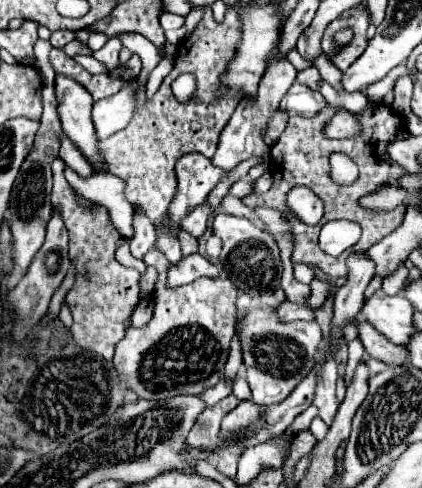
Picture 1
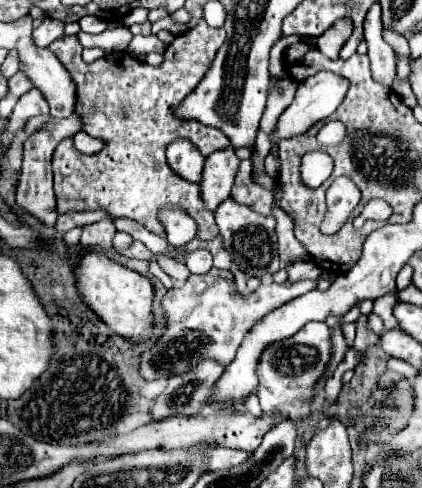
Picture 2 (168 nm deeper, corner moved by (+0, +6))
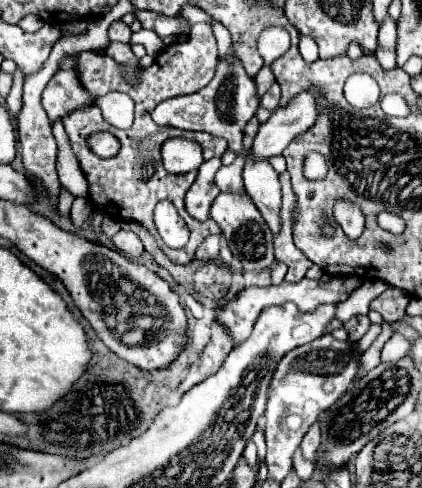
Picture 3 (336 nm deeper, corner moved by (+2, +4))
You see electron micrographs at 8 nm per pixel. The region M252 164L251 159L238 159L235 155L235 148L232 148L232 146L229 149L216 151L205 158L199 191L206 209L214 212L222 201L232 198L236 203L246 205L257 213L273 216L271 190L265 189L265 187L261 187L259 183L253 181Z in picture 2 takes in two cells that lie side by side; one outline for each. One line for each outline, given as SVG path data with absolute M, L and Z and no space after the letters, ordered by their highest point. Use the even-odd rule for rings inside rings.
M232 146L205 158L199 191L209 211L214 212L222 201L231 198L232 185L240 161Z
M251 159L241 160L238 166L231 198L242 205L246 205L261 213L273 216L273 196L271 190L261 187L253 181Z

